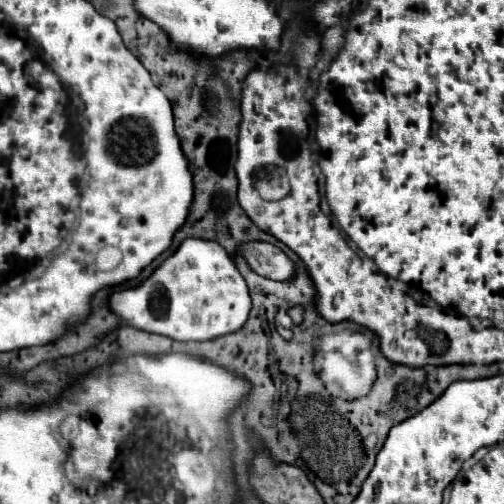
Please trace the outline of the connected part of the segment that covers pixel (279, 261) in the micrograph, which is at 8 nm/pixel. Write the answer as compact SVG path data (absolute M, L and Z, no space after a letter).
M251 242L247 246L241 246L241 252L249 266L271 280L293 280L295 278L295 264L293 260L277 246L267 242Z

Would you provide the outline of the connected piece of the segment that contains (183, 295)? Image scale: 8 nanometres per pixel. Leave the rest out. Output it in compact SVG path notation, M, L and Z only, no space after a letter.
M187 240L141 286L115 292L111 308L125 324L179 342L205 342L241 330L251 312L247 282L231 256L215 242Z

